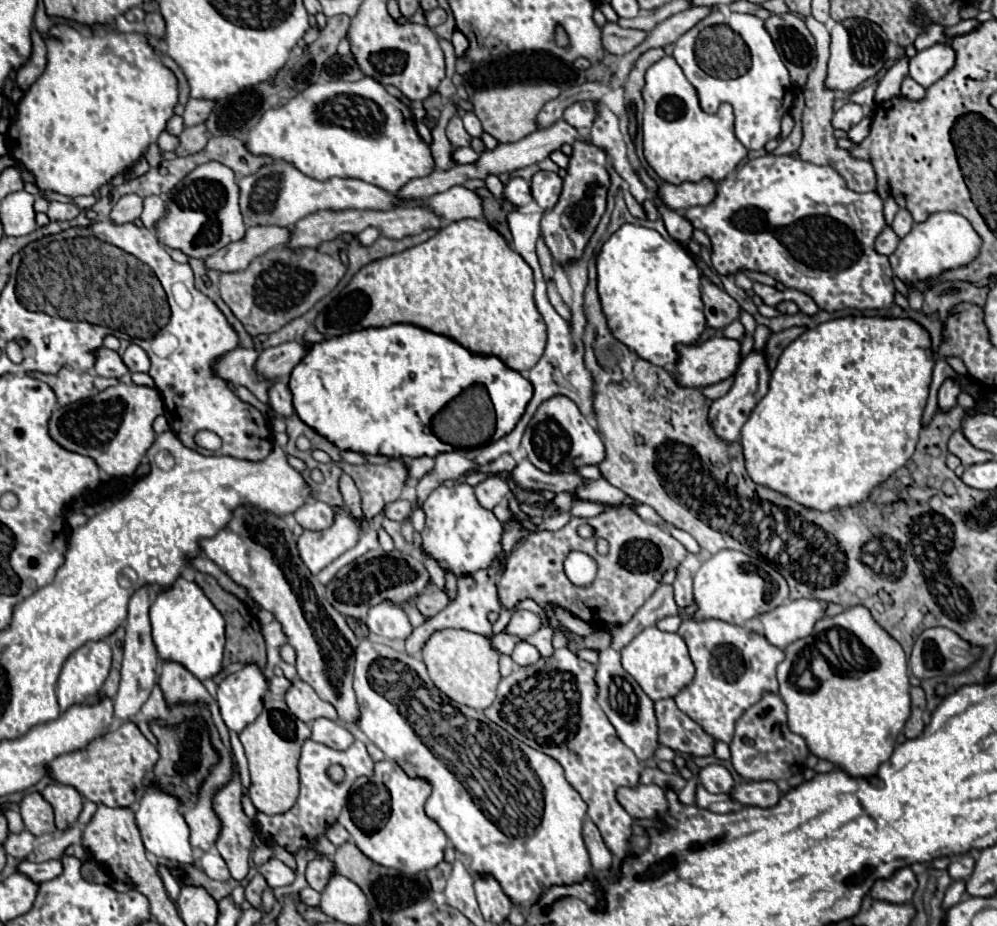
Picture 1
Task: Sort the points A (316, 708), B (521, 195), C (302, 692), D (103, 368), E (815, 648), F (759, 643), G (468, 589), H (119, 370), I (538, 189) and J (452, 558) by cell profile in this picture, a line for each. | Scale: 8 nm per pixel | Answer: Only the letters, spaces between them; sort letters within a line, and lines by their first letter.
A C
B
D H
E
F
G
I
J

